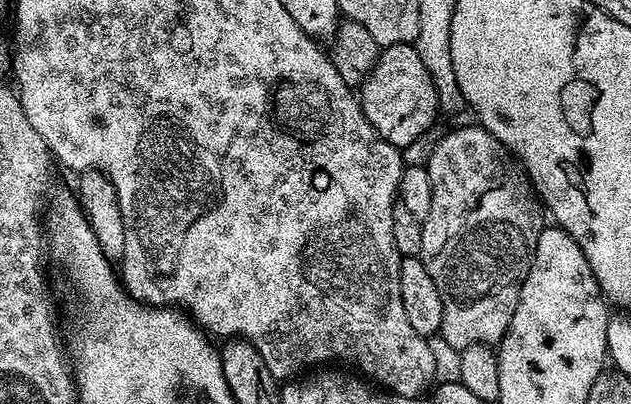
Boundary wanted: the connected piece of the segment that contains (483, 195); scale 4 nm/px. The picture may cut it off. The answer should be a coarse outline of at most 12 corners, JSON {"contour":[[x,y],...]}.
{"contour":[[477,123],[432,152],[440,337],[497,346],[544,206]]}

